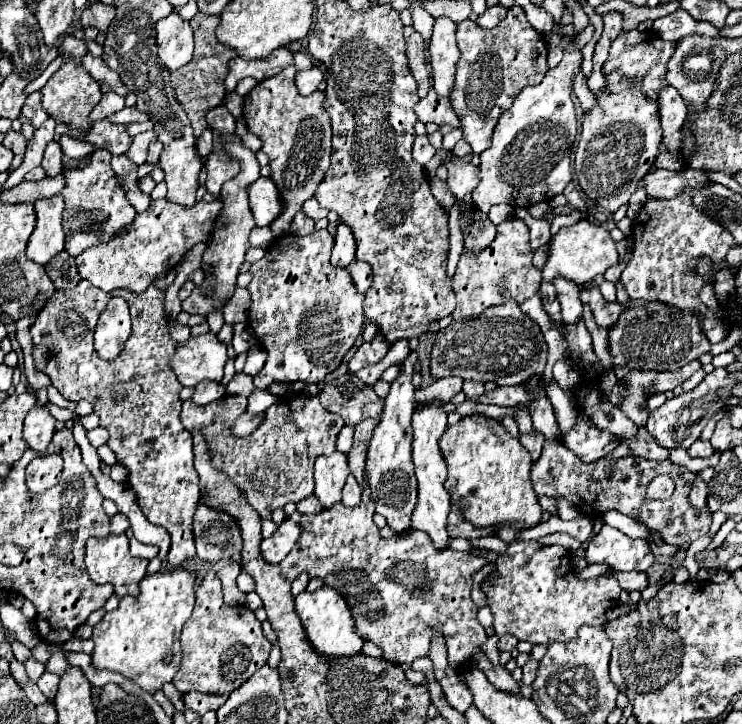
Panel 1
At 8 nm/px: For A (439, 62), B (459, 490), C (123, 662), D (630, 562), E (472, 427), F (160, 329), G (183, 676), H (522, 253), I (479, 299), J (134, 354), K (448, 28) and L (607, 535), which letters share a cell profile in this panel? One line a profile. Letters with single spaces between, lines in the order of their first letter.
A K
B E
C
D L
F J
G
H I

